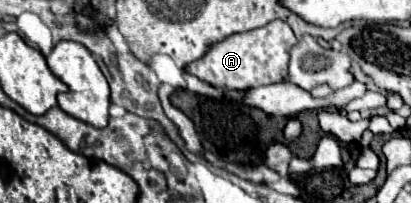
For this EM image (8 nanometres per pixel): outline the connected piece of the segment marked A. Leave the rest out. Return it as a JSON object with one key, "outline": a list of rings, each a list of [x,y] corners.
{"outline":[[[274,19],[264,27],[234,33],[214,45],[204,53],[204,57],[186,65],[190,75],[196,75],[200,81],[206,81],[214,87],[222,89],[250,89],[252,85],[272,83],[286,79],[288,67],[288,49],[296,43],[296,35],[292,33],[290,25],[282,19]]]}

